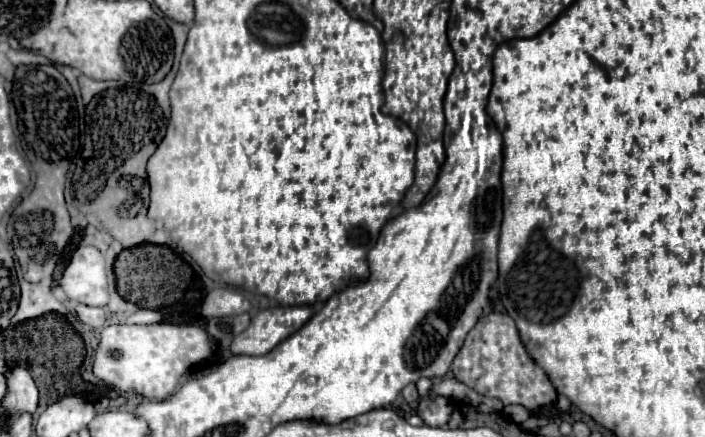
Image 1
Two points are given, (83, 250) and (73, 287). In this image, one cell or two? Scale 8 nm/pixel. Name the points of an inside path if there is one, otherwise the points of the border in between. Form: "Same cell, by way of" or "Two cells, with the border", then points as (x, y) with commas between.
Same cell, by way of (88, 271)

